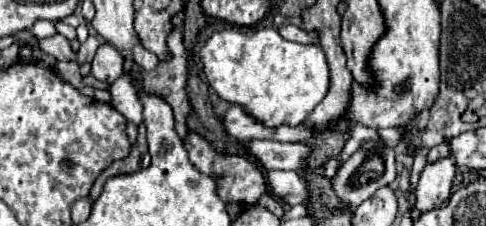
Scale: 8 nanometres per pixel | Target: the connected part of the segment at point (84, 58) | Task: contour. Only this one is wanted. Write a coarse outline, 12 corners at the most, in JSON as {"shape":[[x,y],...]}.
{"shape":[[94,35],[80,45],[76,63],[90,63],[100,41]]}

